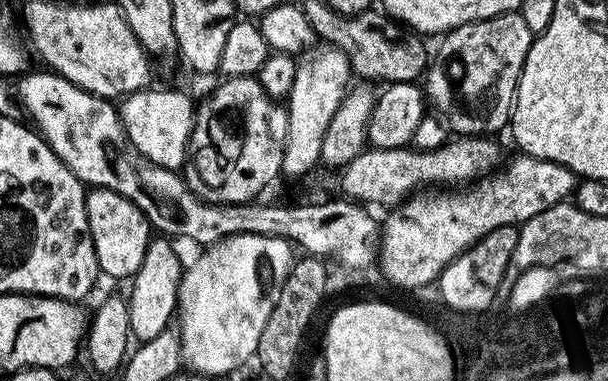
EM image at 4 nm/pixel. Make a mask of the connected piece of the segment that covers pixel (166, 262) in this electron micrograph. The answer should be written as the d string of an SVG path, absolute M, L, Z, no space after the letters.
M163 235L151 240L145 251L145 260L129 281L131 294L127 293L125 298L129 311L130 336L139 343L157 339L161 331L169 328L177 313L179 280L183 277L185 265L179 262L179 253L170 244L174 245Z

